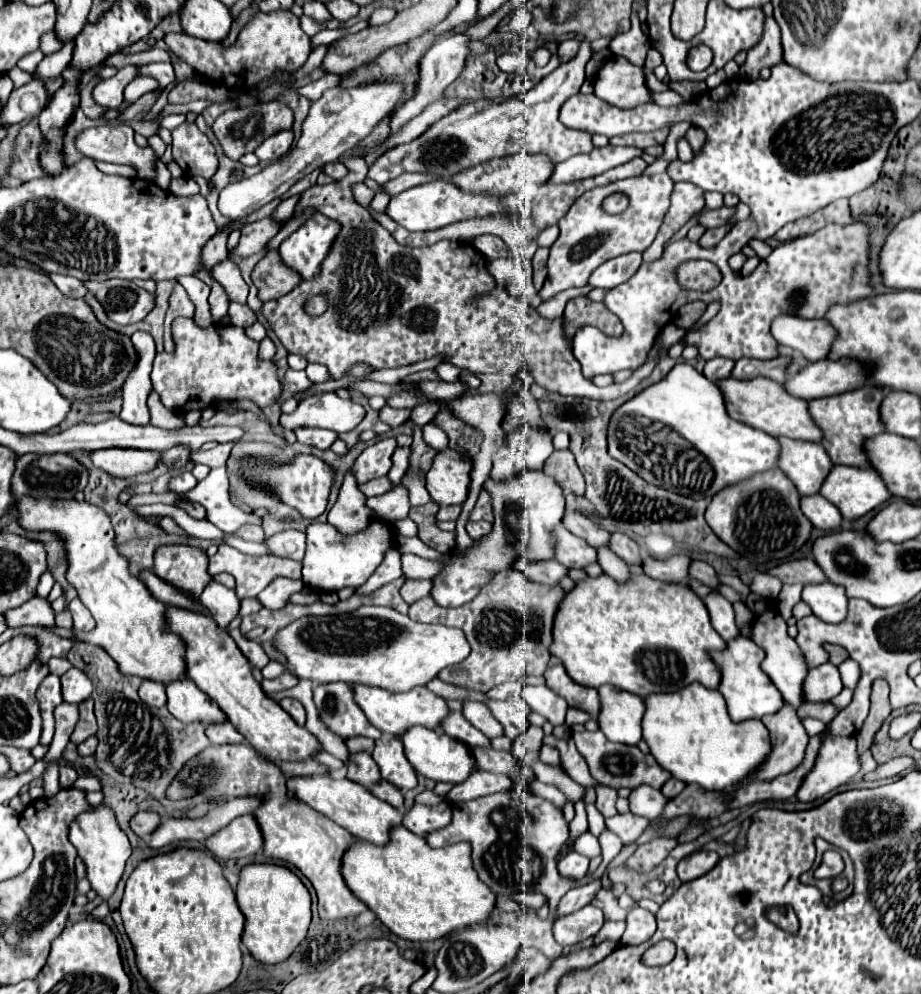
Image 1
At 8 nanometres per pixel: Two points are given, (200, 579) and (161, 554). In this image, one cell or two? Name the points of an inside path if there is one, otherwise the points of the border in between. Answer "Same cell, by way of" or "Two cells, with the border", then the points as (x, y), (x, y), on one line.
Same cell, by way of (182, 551)

